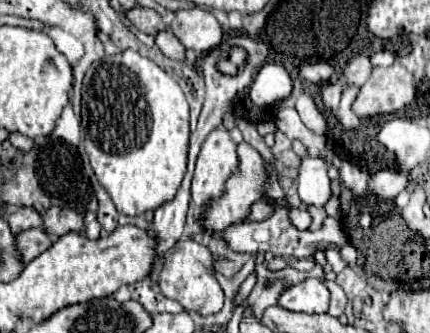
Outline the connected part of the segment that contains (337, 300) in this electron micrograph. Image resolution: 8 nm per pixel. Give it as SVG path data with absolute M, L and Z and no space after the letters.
M324 281L324 283L329 287L329 291L331 291L331 307L329 307L329 315L333 315L333 317L343 315L345 305L347 305L345 291L333 281Z

